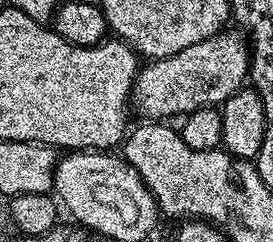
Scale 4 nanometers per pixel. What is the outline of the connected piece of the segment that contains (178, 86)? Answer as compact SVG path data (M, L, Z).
M224 30L197 46L188 46L172 56L147 62L135 74L130 107L151 122L167 122L170 116L186 117L189 112L223 105L244 87L251 70L249 40L242 31Z

